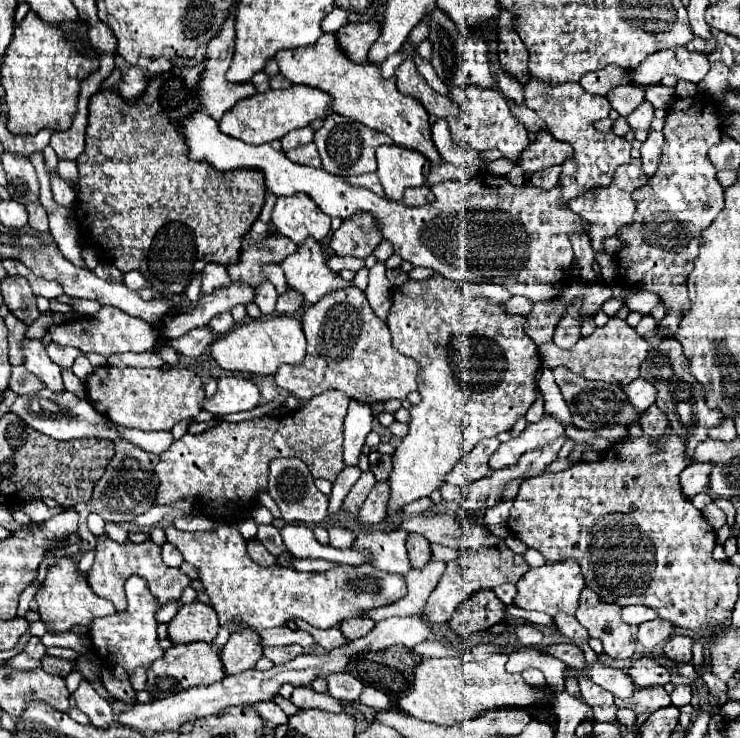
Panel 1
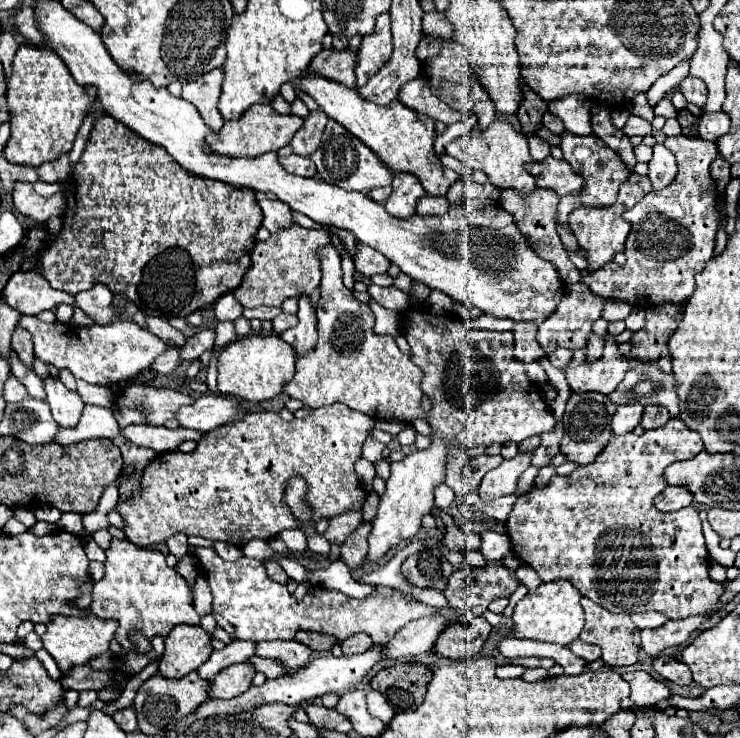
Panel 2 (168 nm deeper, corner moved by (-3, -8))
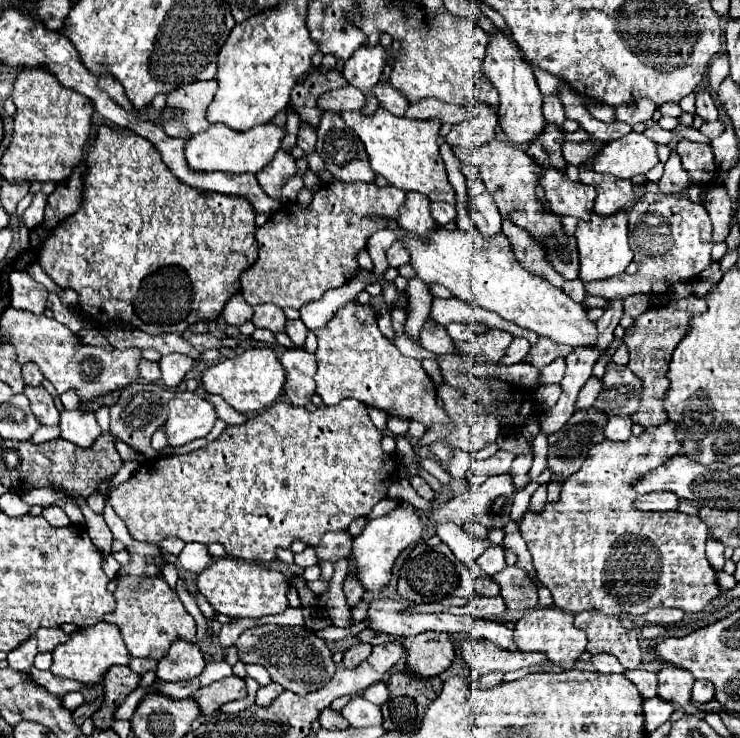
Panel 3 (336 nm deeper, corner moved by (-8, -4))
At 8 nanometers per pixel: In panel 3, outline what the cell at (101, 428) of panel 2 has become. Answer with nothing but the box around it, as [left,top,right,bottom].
[31,426,61,442]

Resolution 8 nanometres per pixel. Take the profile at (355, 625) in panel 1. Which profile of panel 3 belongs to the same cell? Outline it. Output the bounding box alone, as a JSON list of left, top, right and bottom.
[343,644,371,668]

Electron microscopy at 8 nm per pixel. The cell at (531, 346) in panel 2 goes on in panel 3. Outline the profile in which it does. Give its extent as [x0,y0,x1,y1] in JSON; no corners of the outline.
[501,338,531,366]

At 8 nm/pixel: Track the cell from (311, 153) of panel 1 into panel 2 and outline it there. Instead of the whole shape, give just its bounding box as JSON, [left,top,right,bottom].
[278,156,316,178]

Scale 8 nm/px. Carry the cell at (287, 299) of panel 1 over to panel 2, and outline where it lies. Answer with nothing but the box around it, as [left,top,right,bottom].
[272,312,298,334]

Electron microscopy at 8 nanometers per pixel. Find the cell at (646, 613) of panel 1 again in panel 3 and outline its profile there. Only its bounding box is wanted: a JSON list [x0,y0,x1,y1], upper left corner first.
[643,608,685,624]

